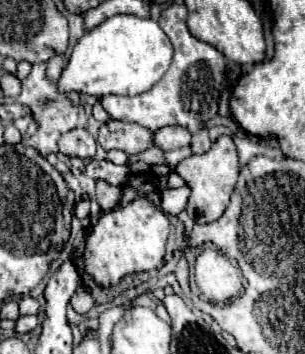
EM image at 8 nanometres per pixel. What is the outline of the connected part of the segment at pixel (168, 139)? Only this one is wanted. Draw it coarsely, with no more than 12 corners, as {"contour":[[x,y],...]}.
{"contour":[[179,126],[159,128],[151,144],[161,150],[189,146],[191,134]]}

